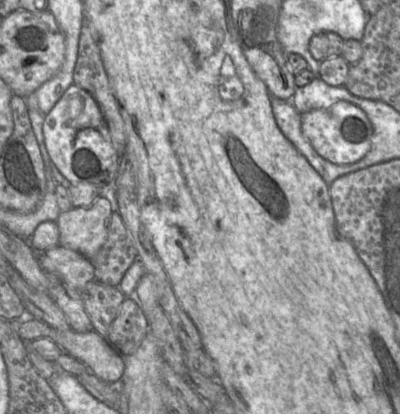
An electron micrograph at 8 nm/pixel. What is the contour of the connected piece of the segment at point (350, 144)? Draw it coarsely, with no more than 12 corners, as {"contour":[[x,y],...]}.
{"contour":[[347,101],[301,114],[301,130],[337,165],[361,160],[373,127]]}

